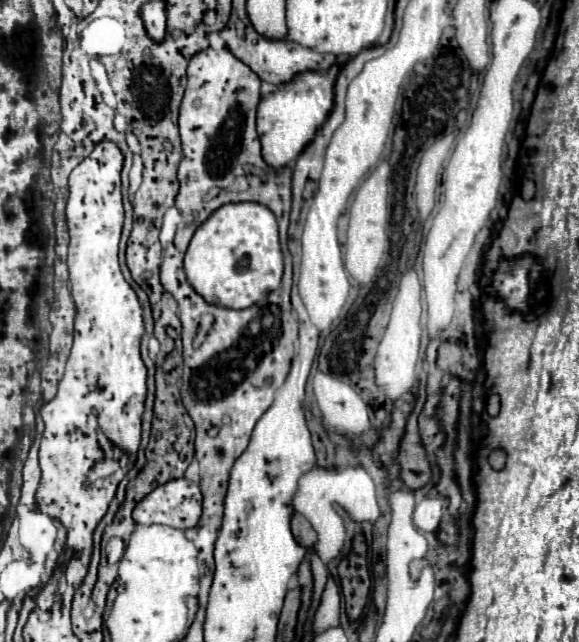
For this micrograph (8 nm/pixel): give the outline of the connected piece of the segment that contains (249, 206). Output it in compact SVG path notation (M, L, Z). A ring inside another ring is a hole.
M252 201L222 205L196 229L184 257L184 271L188 283L208 303L246 309L262 301L282 279L282 249L274 213L266 205Z

